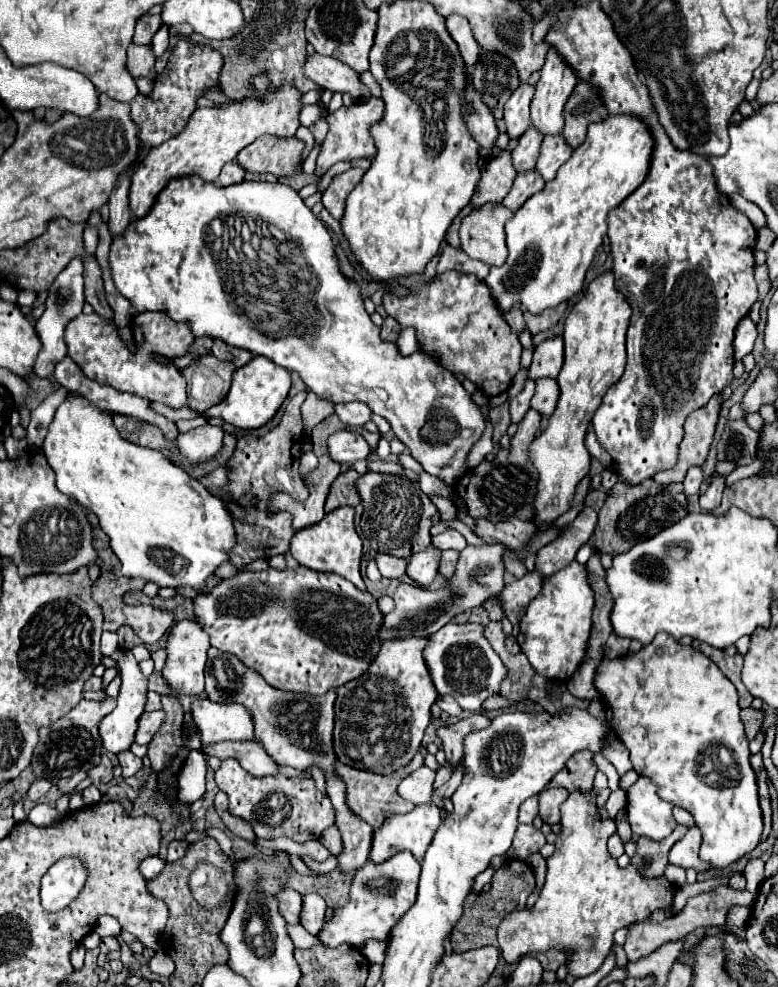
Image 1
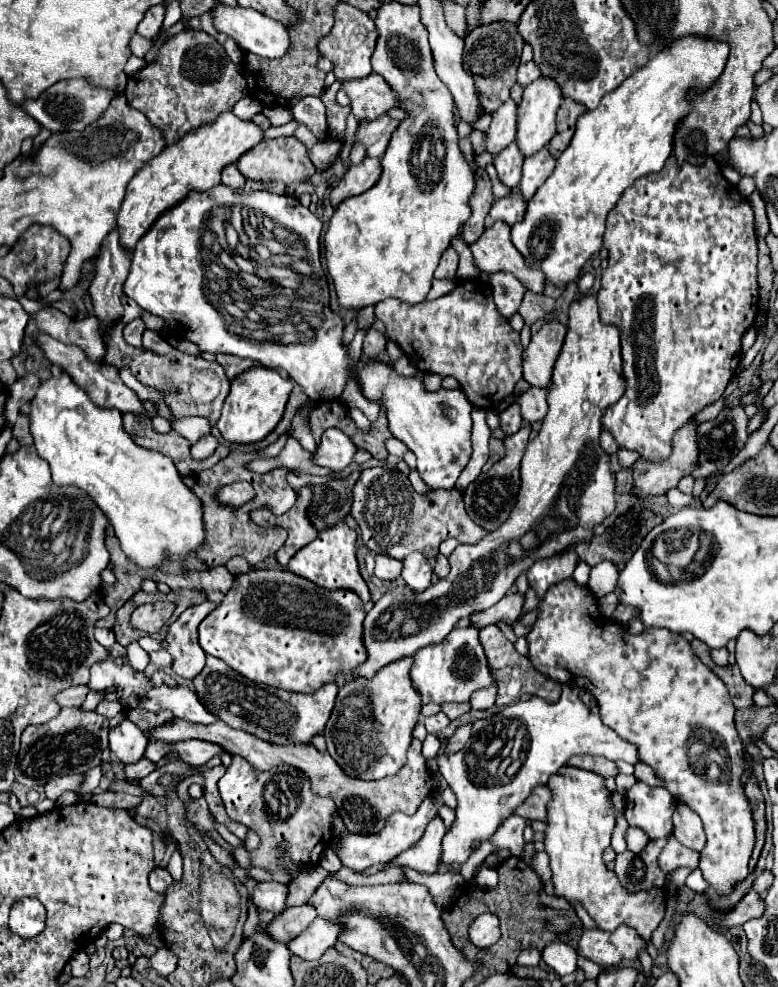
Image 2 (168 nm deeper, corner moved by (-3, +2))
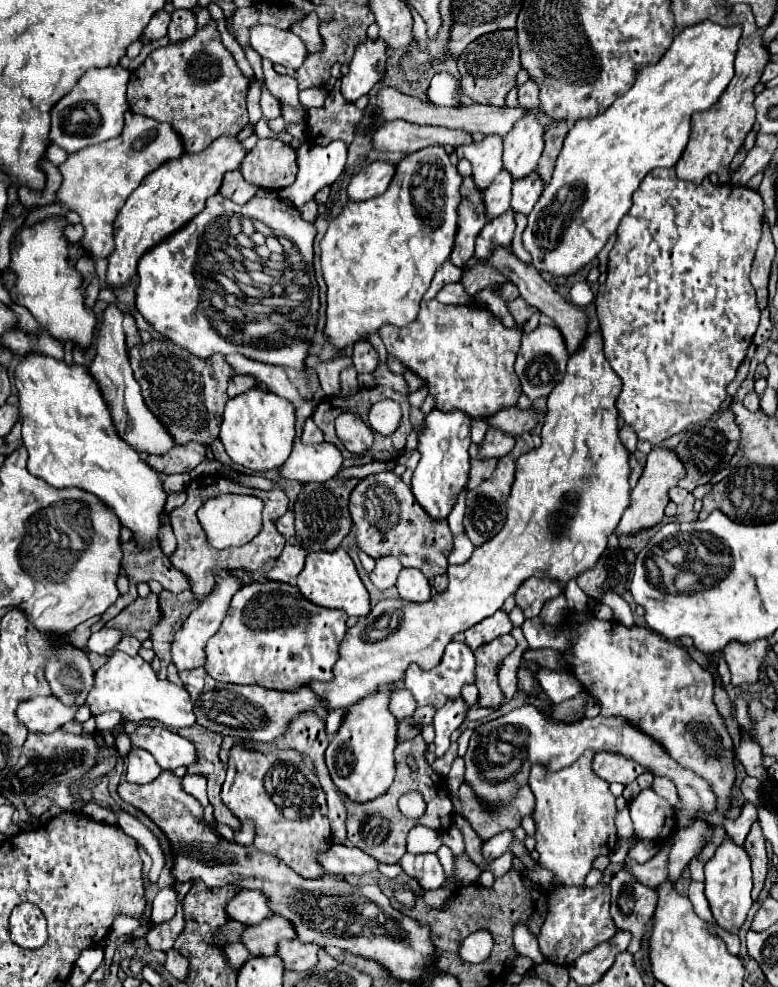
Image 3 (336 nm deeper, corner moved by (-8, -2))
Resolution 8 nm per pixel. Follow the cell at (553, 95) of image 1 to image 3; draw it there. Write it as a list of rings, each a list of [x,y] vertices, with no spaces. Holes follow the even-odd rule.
[[[531,109],[503,137],[503,169],[513,179],[523,179],[535,171],[543,153],[545,129],[537,121],[537,109]]]

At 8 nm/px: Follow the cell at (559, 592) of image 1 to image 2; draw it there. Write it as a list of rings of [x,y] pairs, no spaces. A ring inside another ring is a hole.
[[[568,577],[568,581],[560,581],[560,585],[552,585],[552,589],[548,589],[548,593],[542,597],[540,605],[538,605],[538,619],[536,623],[532,625],[530,633],[526,635],[526,641],[528,641],[528,659],[530,663],[534,665],[536,671],[548,675],[550,679],[558,681],[558,683],[564,683],[564,685],[578,685],[582,689],[588,689],[594,699],[598,701],[598,707],[600,707],[600,719],[604,721],[604,725],[612,727],[616,733],[620,733],[622,739],[634,743],[638,747],[638,755],[640,755],[640,761],[650,765],[654,771],[656,771],[656,777],[664,783],[664,787],[676,797],[676,801],[680,803],[686,803],[688,807],[692,807],[702,823],[704,823],[704,831],[706,831],[706,845],[704,849],[700,851],[700,871],[704,873],[704,879],[722,895],[726,895],[730,891],[730,887],[738,881],[742,881],[746,875],[748,875],[748,859],[750,859],[750,853],[754,849],[754,843],[756,843],[756,833],[754,833],[754,819],[752,819],[752,803],[750,799],[746,797],[746,791],[744,791],[744,785],[740,781],[740,777],[744,775],[744,751],[742,751],[742,741],[740,741],[740,735],[736,731],[736,723],[734,723],[734,713],[736,713],[736,707],[732,703],[732,697],[726,689],[726,683],[708,667],[704,665],[698,655],[690,649],[690,643],[682,637],[682,635],[676,635],[668,629],[644,629],[644,633],[640,635],[630,635],[626,629],[622,629],[616,621],[612,619],[602,619],[600,613],[598,613],[598,607],[596,607],[596,597],[594,593],[586,587],[586,585],[580,585],[576,583],[572,577]]]

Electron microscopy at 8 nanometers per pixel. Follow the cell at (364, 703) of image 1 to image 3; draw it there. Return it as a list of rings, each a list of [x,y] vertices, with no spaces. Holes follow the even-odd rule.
[[[379,691],[351,705],[341,729],[335,733],[335,739],[329,741],[329,747],[325,751],[325,763],[335,787],[355,803],[377,799],[389,789],[395,777],[393,749],[397,745],[399,721],[389,713],[387,703],[389,693]]]

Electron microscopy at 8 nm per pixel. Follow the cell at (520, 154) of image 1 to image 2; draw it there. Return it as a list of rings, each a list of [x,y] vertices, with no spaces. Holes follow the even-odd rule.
[[[516,143],[508,145],[508,149],[504,149],[504,153],[496,155],[494,159],[494,167],[498,171],[500,181],[506,183],[510,189],[516,189],[520,185],[522,163],[524,163],[524,155],[520,153],[520,149],[516,149]]]

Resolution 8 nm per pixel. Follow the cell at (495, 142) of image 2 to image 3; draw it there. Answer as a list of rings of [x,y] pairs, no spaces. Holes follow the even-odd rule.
[[[487,135],[479,143],[469,143],[469,145],[457,147],[455,153],[459,159],[467,159],[471,163],[473,183],[477,183],[477,187],[483,191],[495,179],[495,175],[501,171],[503,137]]]

